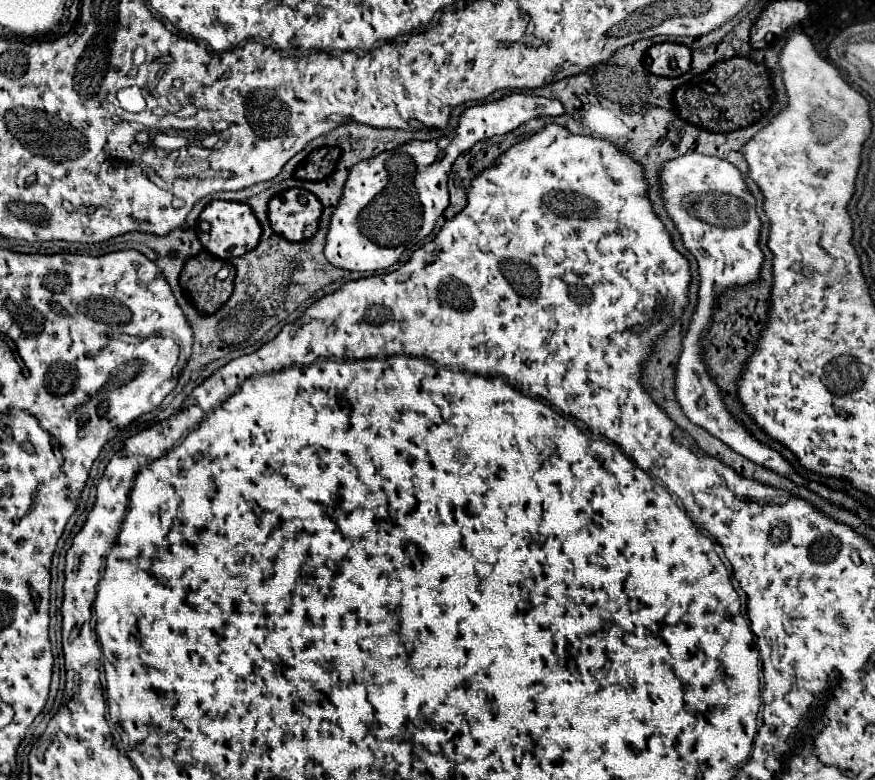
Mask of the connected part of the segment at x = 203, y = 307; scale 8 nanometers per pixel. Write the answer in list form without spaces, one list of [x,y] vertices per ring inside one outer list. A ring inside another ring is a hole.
[[[206,251],[190,257],[180,273],[180,287],[204,315],[216,313],[234,291],[234,269]]]

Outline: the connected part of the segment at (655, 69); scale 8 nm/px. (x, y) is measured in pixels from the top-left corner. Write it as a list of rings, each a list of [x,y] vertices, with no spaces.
[[[658,43],[648,51],[646,69],[660,77],[678,77],[690,69],[690,49],[680,43]]]

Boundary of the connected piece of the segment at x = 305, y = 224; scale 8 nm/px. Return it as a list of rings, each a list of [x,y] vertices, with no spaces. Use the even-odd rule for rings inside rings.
[[[286,189],[268,203],[268,221],[276,235],[288,241],[310,239],[316,233],[322,205],[306,189]]]

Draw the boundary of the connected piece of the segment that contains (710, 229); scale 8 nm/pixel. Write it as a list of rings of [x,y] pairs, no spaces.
[[[688,153],[666,161],[662,171],[658,173],[658,179],[664,199],[664,211],[680,233],[684,247],[696,257],[700,277],[698,291],[712,291],[712,295],[716,295],[720,287],[730,287],[732,283],[752,283],[752,279],[758,279],[762,263],[762,251],[758,247],[760,219],[754,209],[754,197],[748,193],[742,173],[724,159]]]

